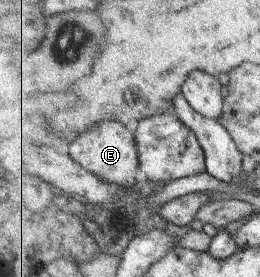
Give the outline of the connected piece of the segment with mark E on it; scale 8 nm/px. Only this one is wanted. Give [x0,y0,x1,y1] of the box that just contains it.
[69,120,139,188]

